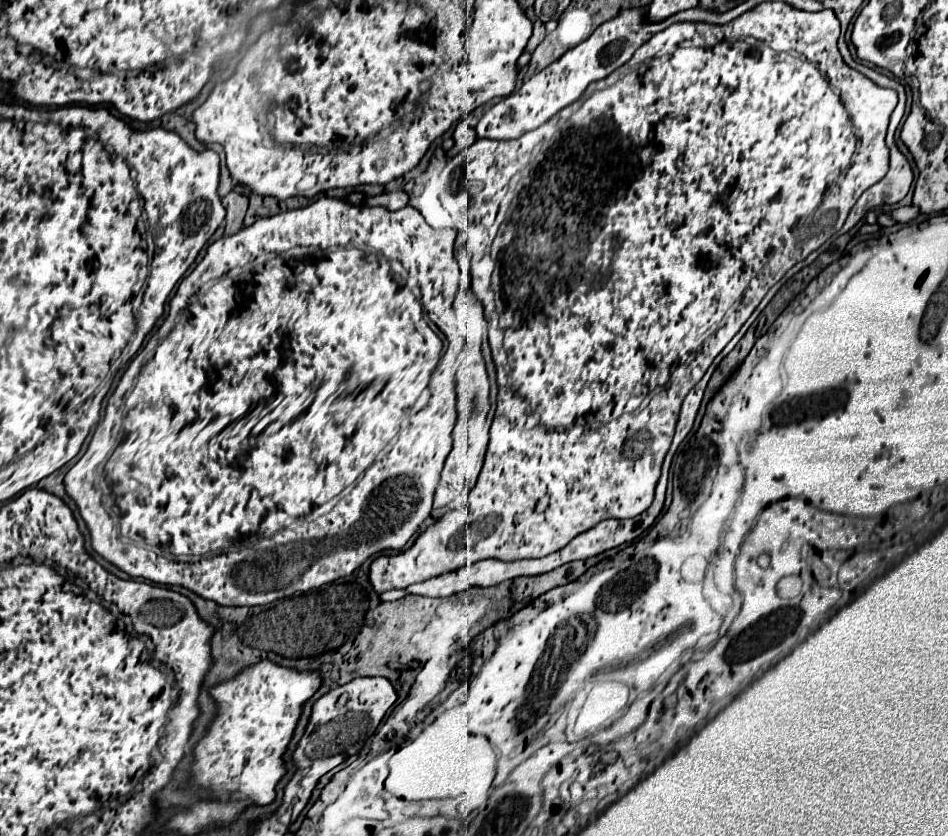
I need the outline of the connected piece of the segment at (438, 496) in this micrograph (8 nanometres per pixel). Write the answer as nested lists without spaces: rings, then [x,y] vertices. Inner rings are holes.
[[[443,481],[443,483],[437,487],[437,491],[435,491],[435,501],[433,501],[433,507],[435,507],[435,509],[445,507],[447,503],[451,503],[451,501],[457,497],[457,491],[453,491],[453,489],[447,487],[447,485],[451,485],[451,481],[449,481],[449,483]]]

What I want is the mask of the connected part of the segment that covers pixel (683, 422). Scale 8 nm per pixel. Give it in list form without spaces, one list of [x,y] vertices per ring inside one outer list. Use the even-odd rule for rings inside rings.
[[[707,377],[701,379],[689,391],[689,395],[685,397],[683,407],[681,407],[681,415],[679,415],[679,421],[677,421],[677,431],[675,431],[675,437],[673,437],[673,447],[677,447],[687,437],[687,433],[691,431],[691,427],[695,423],[695,417],[697,417],[697,411],[699,411],[699,405],[701,405],[701,399],[703,399],[705,387],[707,387]]]

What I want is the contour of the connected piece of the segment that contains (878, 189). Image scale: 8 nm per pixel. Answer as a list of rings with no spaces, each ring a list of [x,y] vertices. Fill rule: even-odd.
[[[843,35],[839,37],[839,51],[841,51],[841,55],[843,55],[843,61],[845,61],[849,67],[853,67],[855,71],[861,71],[861,75],[869,77],[873,83],[877,83],[877,85],[881,85],[881,87],[895,89],[895,91],[899,93],[899,107],[895,107],[895,111],[893,111],[893,115],[891,115],[889,129],[887,129],[887,139],[885,139],[885,141],[887,141],[887,147],[889,147],[889,151],[891,151],[891,157],[889,157],[889,171],[887,171],[887,175],[885,175],[879,183],[875,183],[873,187],[869,187],[869,189],[859,197],[859,201],[855,203],[855,207],[851,209],[851,213],[849,213],[849,217],[847,217],[845,225],[843,225],[843,231],[849,231],[867,211],[877,209],[877,207],[891,207],[891,205],[899,203],[899,201],[907,195],[907,191],[909,191],[909,187],[911,187],[911,183],[913,183],[913,171],[911,171],[909,161],[905,159],[905,155],[897,149],[897,145],[895,145],[895,141],[893,141],[893,133],[895,133],[895,129],[897,129],[897,125],[899,125],[899,121],[901,121],[901,117],[903,117],[903,111],[905,111],[905,89],[903,89],[903,85],[901,85],[899,81],[891,79],[891,77],[885,77],[885,75],[881,75],[881,73],[877,73],[877,71],[865,67],[865,65],[861,65],[861,63],[855,63],[855,61],[851,59],[851,55],[849,55],[849,49],[847,49],[847,43],[845,43],[845,37],[843,37]]]

